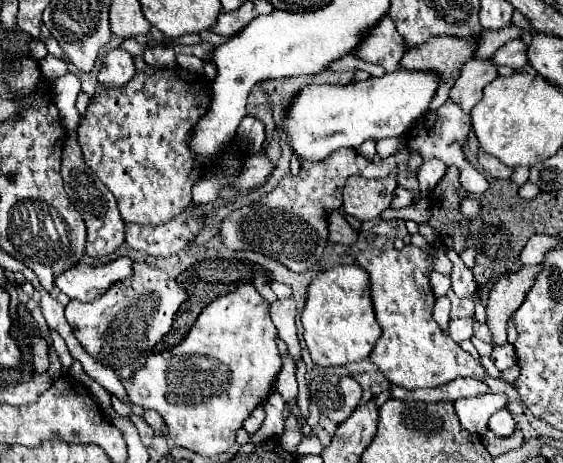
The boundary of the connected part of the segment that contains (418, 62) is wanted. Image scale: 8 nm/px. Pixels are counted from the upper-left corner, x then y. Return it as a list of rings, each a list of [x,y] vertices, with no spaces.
[[[432,37],[422,47],[410,49],[400,59],[400,67],[408,71],[436,71],[440,75],[438,79],[438,91],[432,97],[430,109],[436,111],[450,93],[450,87],[460,75],[460,67],[472,57],[476,47],[476,41],[462,41],[456,37]]]

